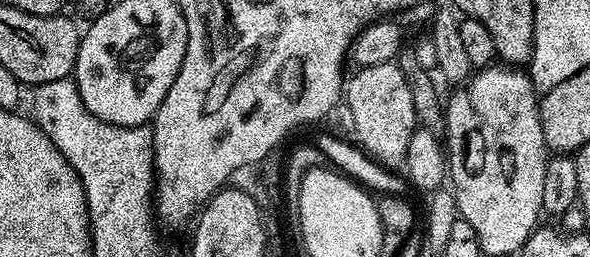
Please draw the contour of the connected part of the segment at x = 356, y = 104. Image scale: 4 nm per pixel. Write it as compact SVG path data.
M395 61L362 66L355 72L346 82L346 102L348 98L352 126L356 129L355 141L380 165L399 171L406 160L406 148L410 148L410 136L418 129L410 87Z

